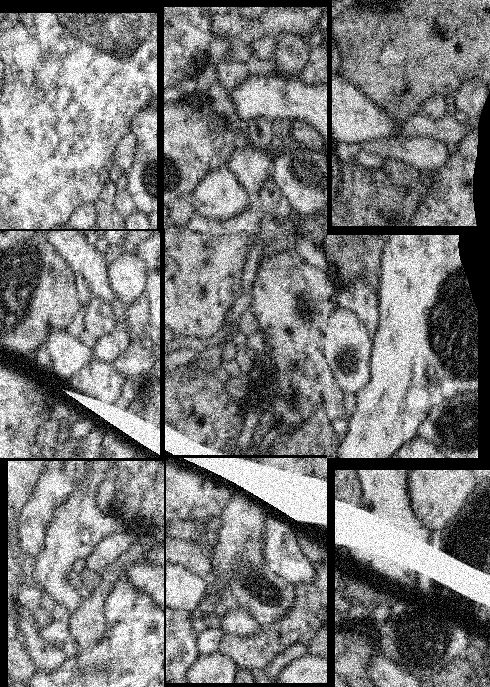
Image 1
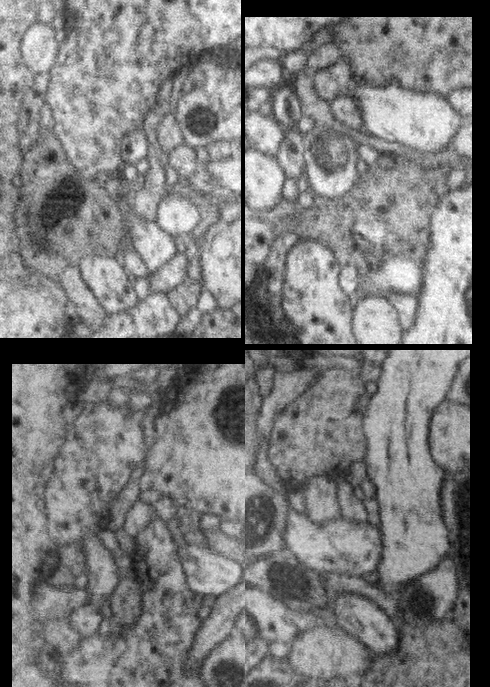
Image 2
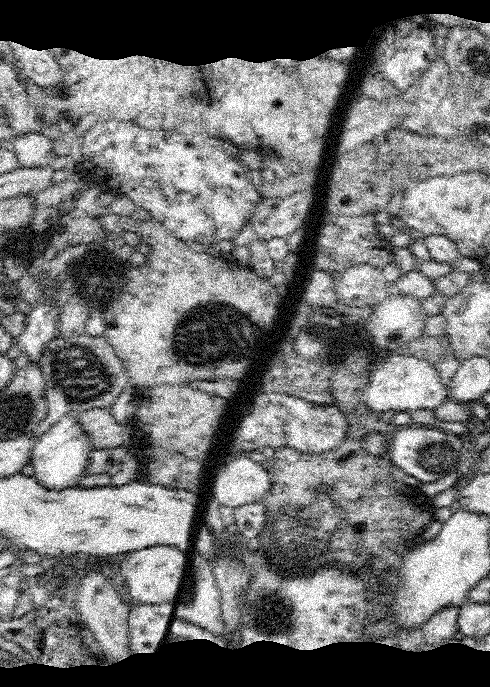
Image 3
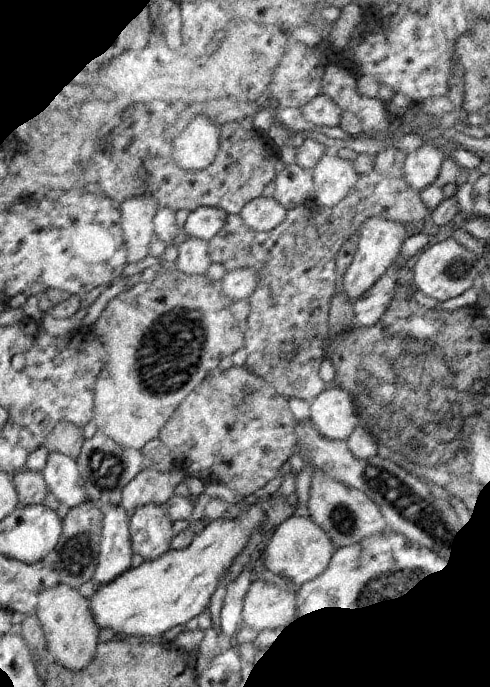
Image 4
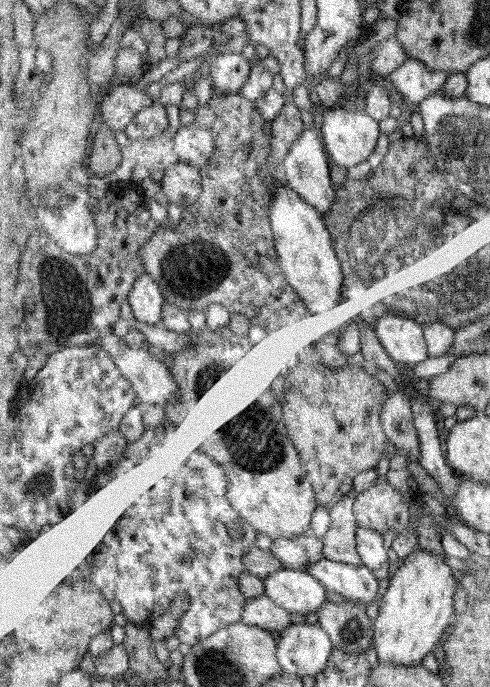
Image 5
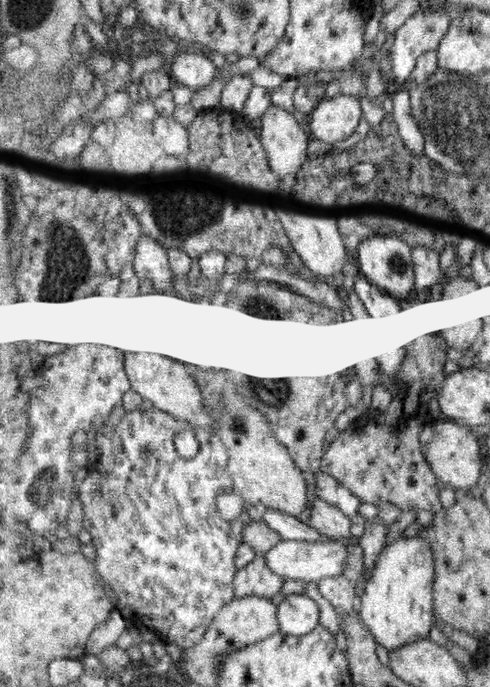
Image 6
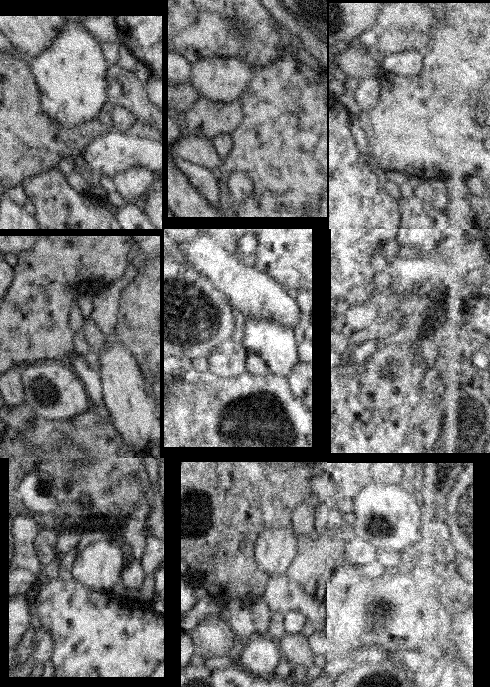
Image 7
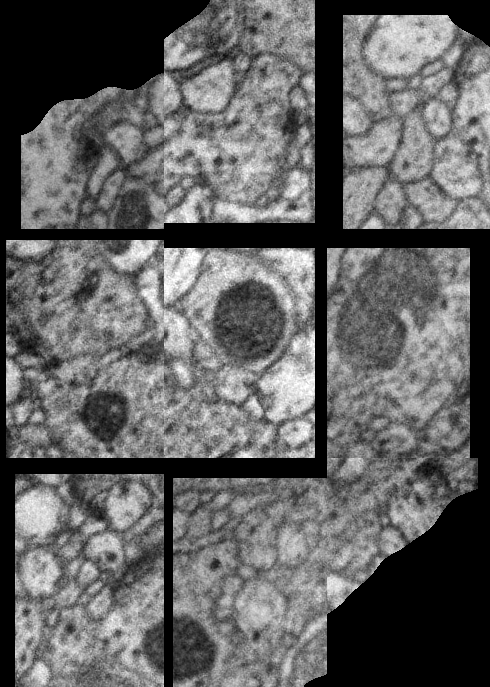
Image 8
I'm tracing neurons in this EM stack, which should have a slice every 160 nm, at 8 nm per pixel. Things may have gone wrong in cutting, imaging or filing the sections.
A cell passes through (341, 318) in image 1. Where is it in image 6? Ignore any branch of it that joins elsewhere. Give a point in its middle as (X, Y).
(390, 264)

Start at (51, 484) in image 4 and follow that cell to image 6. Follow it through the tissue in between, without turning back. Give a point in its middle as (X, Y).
(300, 560)

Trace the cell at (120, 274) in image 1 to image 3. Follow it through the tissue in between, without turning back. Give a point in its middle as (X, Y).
(364, 287)

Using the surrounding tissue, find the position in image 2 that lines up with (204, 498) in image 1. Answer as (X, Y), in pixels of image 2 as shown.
(240, 485)

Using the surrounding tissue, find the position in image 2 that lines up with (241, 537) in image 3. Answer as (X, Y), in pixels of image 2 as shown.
(425, 332)

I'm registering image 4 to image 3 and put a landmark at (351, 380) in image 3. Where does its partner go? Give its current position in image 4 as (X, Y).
(345, 265)

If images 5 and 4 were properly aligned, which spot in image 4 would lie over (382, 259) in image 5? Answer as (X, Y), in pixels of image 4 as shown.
(377, 374)

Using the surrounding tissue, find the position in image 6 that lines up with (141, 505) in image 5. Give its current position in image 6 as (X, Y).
(131, 483)

